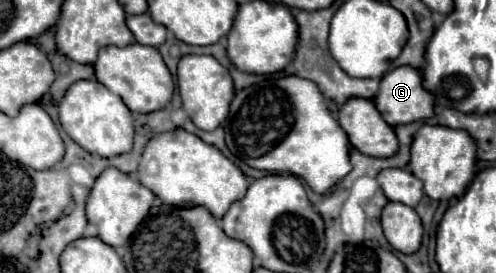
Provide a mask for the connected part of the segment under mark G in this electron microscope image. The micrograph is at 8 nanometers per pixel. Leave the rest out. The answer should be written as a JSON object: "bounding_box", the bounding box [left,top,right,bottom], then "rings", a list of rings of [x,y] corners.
{"bounding_box":[374,67,434,127],"rings":[[[396,67],[386,73],[374,103],[392,127],[434,115],[434,97],[422,87],[422,73],[414,67]]]}

